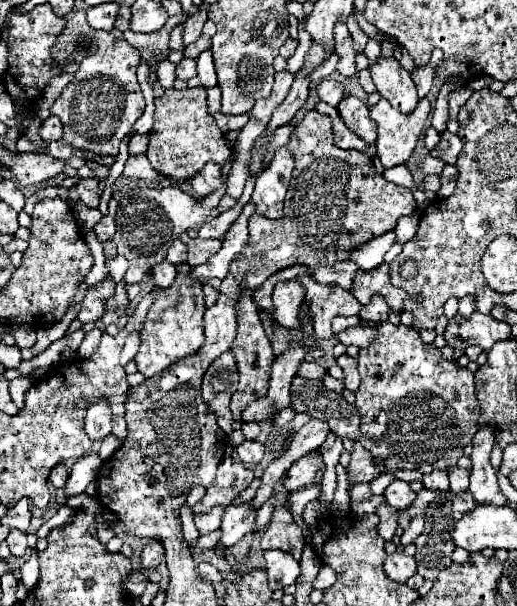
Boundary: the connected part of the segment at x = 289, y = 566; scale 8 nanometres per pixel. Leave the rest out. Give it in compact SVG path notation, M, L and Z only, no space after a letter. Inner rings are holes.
M265 551L265 561L267 561L267 579L269 579L269 589L285 589L287 585L293 585L299 577L299 563L283 551Z

